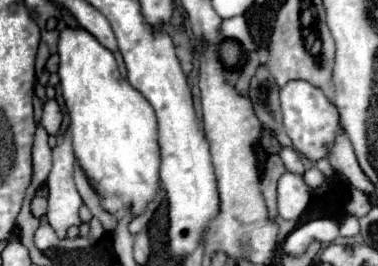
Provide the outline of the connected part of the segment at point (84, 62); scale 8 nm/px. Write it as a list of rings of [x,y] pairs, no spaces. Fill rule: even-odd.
[[[65,28],[59,38],[59,58],[59,78],[70,119],[73,152],[95,190],[101,208],[109,214],[117,214],[121,210],[129,210],[133,216],[145,214],[161,190],[161,178],[157,176],[161,156],[157,156],[157,118],[153,106],[119,74],[111,50],[101,46],[87,30]]]

